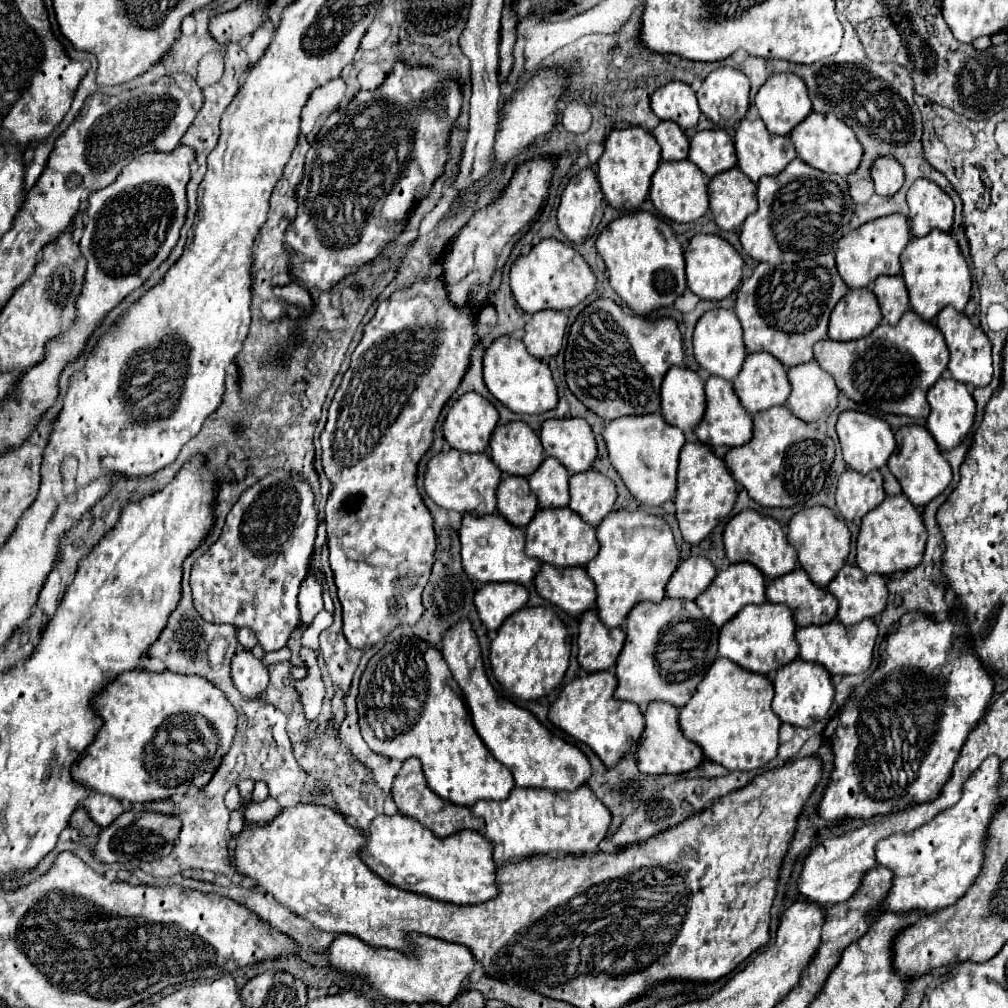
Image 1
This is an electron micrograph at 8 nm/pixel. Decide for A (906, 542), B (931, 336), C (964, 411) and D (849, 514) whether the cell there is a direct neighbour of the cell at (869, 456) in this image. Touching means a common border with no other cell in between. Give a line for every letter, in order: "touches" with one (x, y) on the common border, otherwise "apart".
A: apart
B: touches (872, 413)
C: apart
D: touches (863, 473)

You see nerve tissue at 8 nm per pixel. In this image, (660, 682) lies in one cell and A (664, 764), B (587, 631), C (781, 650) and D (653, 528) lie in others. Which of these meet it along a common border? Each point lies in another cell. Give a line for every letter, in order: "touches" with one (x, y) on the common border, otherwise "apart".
A: touches (663, 701)
B: touches (622, 647)
C: touches (717, 642)
D: touches (640, 602)

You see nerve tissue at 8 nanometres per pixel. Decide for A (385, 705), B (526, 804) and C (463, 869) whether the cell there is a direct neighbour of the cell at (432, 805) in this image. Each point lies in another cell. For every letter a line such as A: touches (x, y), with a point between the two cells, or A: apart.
A: touches (432, 789)
B: touches (477, 816)
C: touches (432, 830)

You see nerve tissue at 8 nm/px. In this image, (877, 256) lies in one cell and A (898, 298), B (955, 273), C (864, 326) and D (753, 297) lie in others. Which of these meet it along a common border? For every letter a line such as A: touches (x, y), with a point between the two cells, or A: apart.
A: touches (884, 274)
B: touches (901, 253)
C: touches (859, 288)
D: touches (838, 271)

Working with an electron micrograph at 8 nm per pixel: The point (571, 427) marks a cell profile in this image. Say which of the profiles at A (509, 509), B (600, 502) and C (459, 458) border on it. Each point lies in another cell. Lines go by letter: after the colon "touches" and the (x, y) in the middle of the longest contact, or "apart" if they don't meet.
A: apart
B: touches (581, 471)
C: apart

